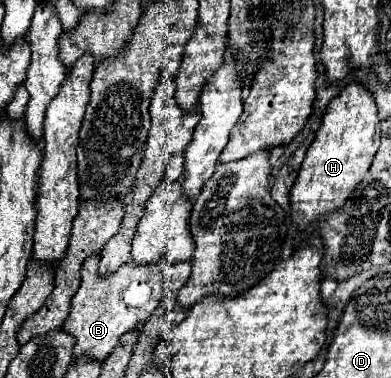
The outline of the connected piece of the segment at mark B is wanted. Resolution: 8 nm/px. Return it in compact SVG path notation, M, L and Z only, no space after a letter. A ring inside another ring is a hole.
M89 255L81 267L81 285L71 299L69 317L63 325L63 329L77 339L73 357L89 355L97 361L105 361L107 355L117 347L123 333L149 319L163 295L163 269L167 263L169 261L165 257L147 265L135 265L133 261L127 261L119 267L119 271L103 277L97 271L99 255Z

